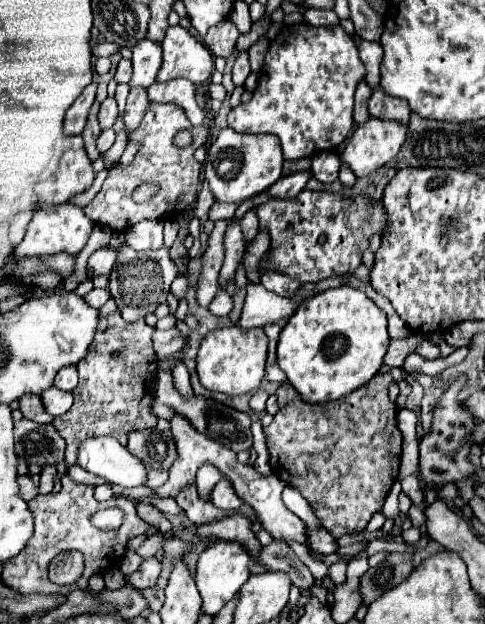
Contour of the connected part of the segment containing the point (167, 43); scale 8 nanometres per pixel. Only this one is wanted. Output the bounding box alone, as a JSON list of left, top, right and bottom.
[157,26,213,86]

